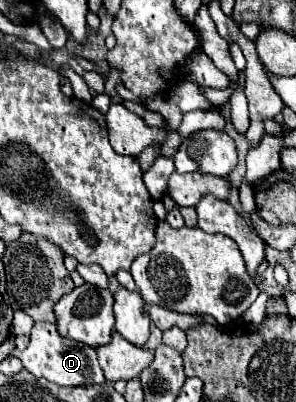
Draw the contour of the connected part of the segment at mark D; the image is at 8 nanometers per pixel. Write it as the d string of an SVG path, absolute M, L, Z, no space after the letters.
M38 322L32 328L30 344L24 352L18 354L24 368L30 370L36 378L46 378L58 386L82 386L82 384L104 384L104 374L96 360L96 350L92 346L84 346L82 342L74 342L66 336L58 334L56 324Z

